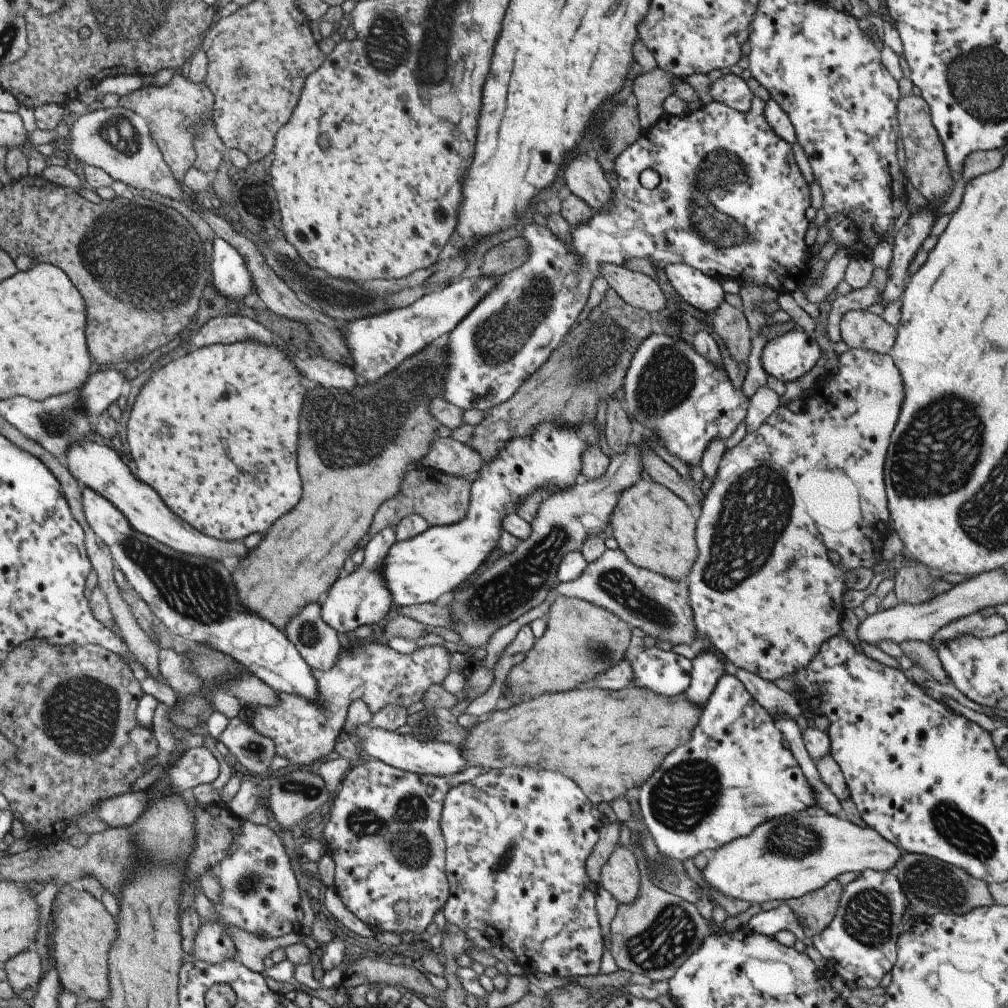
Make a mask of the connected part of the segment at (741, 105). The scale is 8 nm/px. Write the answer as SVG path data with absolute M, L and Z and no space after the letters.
M731 73L723 75L711 84L709 94L714 101L726 104L739 112L747 112L751 108L752 92L740 76Z

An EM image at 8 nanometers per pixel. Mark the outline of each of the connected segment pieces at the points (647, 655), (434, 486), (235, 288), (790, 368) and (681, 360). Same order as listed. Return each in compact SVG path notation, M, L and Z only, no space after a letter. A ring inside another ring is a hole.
M635 640L625 651L624 659L630 664L633 673L632 686L634 687L667 698L682 695L690 687L693 662L672 650L665 652L655 646L648 648L648 646L643 646L643 642Z
M429 467L408 471L399 492L378 508L372 525L367 531L367 538L375 536L384 528L397 527L406 516L413 513L422 516L429 527L457 524L464 520L468 513L470 497L471 484L465 478L449 477L443 472L434 471Z
M214 238L214 254L212 254L212 278L214 278L214 288L220 290L224 298L244 298L255 288L253 275L246 264L244 258L225 242L222 238Z
M793 329L768 341L761 356L762 367L784 383L796 381L816 366L821 355L813 335Z
M668 333L652 334L651 336L648 336L640 346L638 346L636 353L633 355L630 367L626 372L623 387L625 400L624 406L626 407L627 414L632 416L636 422L643 425L644 428L652 430L655 433L657 440L670 453L670 455L679 458L684 464L686 464L688 469L699 466L704 455L704 450L708 448L708 444L711 444L711 442L715 442L716 440L722 440L725 442L730 438L732 434L736 432L738 425L746 419L747 411L749 410L748 398L744 396L743 390L738 390L738 388L732 386L732 382L730 382L730 378L727 376L726 371L717 369L714 365L709 363L705 357L698 355L693 348L690 339L686 340L682 338L682 336L679 337L678 335L670 335Z

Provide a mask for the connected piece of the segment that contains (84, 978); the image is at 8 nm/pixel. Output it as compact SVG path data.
M75 884L59 886L56 898L52 902L53 933L51 934L51 958L61 986L74 995L84 996L88 1000L100 1001L108 998L108 958L112 942L116 939L117 924L103 906L100 899L78 888Z

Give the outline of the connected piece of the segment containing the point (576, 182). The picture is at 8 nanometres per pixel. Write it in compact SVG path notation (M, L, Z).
M582 154L568 162L564 170L564 181L570 192L583 199L593 211L611 203L610 188L601 165L592 154Z

